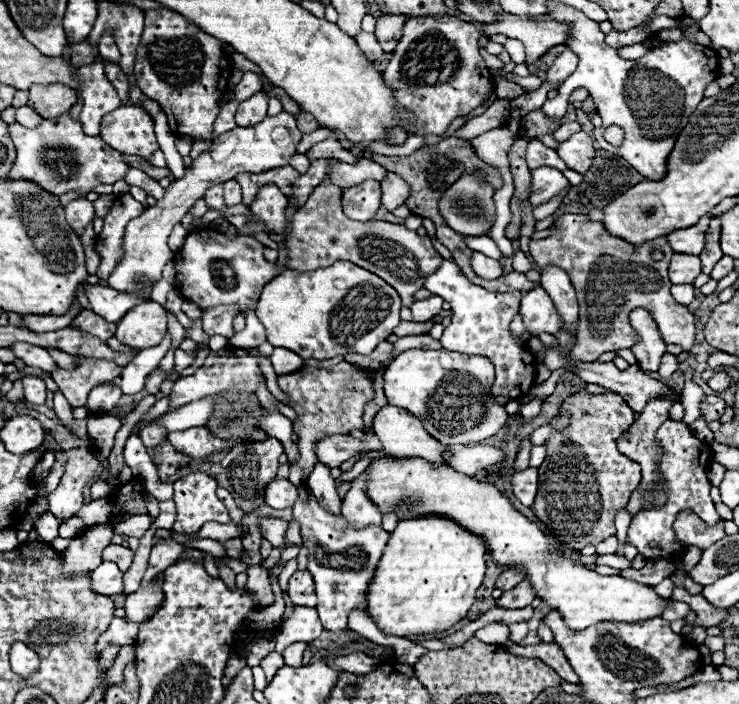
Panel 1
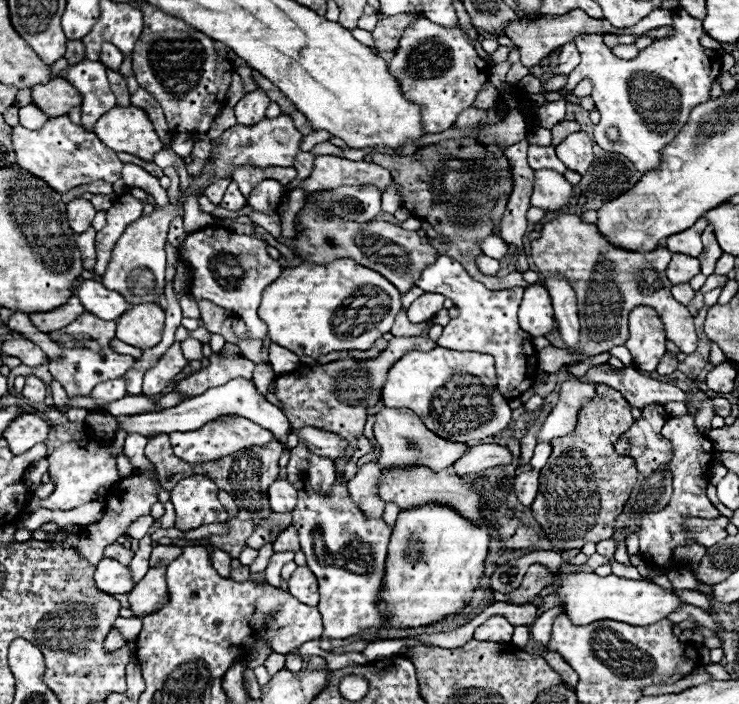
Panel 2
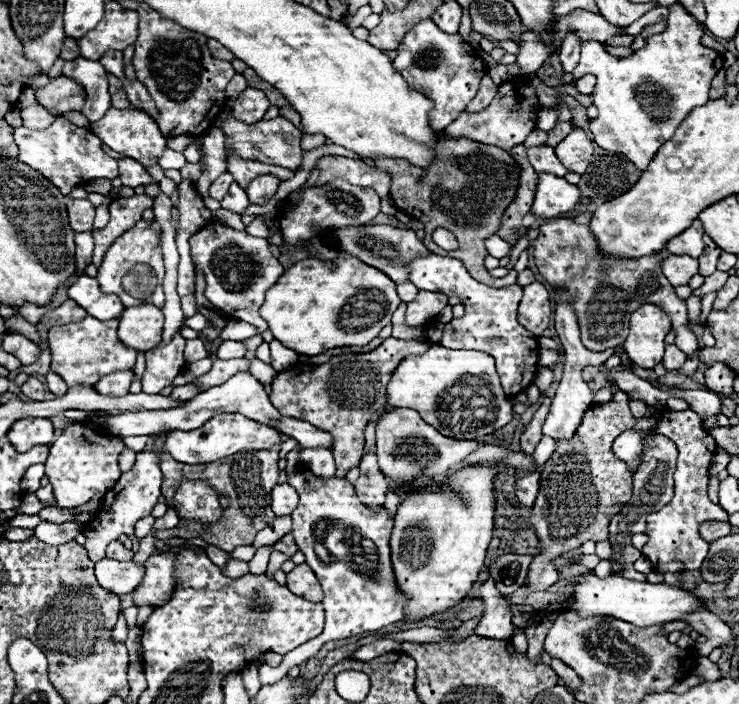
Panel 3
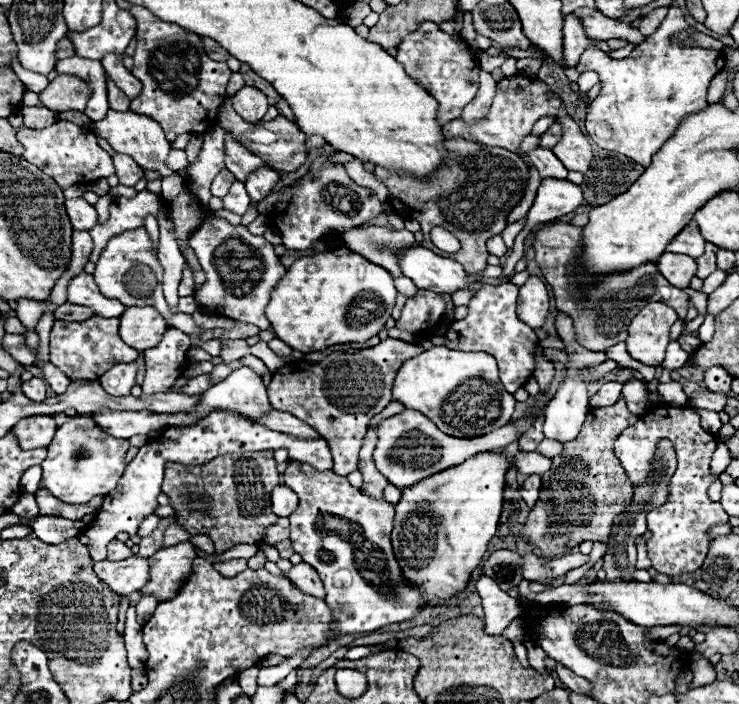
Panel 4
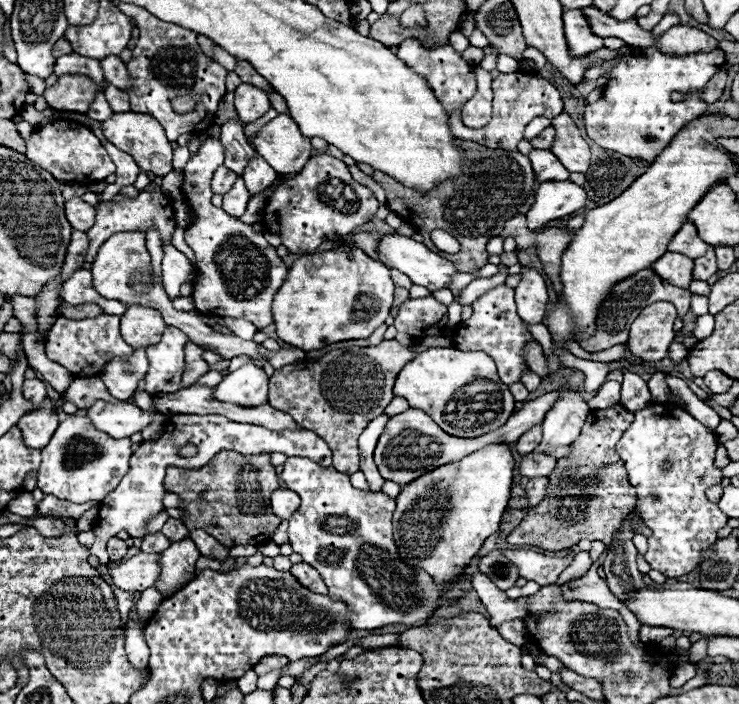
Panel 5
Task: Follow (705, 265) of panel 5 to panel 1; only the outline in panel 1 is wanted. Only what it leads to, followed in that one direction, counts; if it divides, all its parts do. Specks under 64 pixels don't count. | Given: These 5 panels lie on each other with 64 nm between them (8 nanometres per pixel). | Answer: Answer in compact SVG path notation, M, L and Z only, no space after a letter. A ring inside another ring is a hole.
M712 220L710 222L710 228L706 232L706 246L704 246L704 252L700 254L700 260L702 260L702 272L704 274L710 274L714 264L722 258L722 250L720 250L720 222Z

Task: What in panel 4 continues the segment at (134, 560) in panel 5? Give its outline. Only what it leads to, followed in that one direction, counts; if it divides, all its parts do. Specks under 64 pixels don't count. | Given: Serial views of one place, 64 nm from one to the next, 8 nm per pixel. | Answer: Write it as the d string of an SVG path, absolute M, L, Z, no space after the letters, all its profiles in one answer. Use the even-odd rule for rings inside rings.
M130 556L120 562L94 562L93 570L116 594L132 594L142 590L142 586L146 586L150 580L148 558L140 556Z

